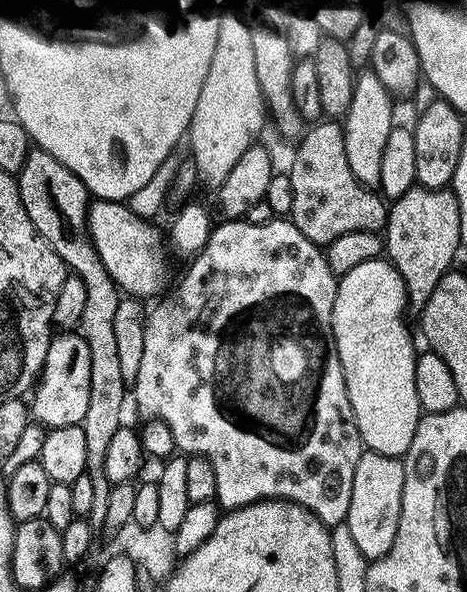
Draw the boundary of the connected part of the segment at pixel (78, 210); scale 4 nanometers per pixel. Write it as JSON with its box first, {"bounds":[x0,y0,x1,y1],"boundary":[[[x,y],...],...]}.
{"bounds":[16,147,126,532],"boundary":[[[31,147],[25,153],[16,185],[23,209],[40,237],[57,254],[65,267],[72,271],[86,286],[86,307],[80,323],[81,335],[90,346],[90,399],[83,419],[86,439],[86,473],[93,483],[93,505],[86,517],[94,532],[104,528],[111,484],[105,474],[106,449],[117,430],[122,427],[122,408],[126,385],[120,371],[118,349],[114,333],[114,318],[120,299],[116,284],[102,266],[92,243],[87,239],[87,212],[90,203],[88,188],[68,167],[42,148]]]}

